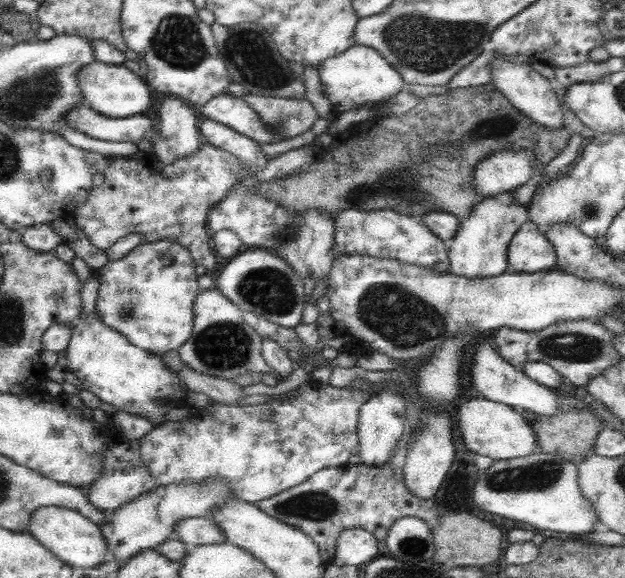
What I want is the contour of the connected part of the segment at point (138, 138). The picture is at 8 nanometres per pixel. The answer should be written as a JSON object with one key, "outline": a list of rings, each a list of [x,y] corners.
{"outline":[[[84,102],[76,104],[74,110],[64,114],[66,126],[72,130],[94,138],[96,142],[152,142],[156,138],[156,126],[146,116],[130,116],[130,118],[108,118],[98,114]]]}

